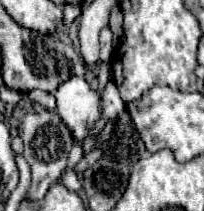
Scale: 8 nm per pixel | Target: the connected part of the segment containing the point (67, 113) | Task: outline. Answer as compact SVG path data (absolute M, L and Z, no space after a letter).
M72 76L66 80L66 84L62 84L62 88L58 88L54 96L58 102L58 114L68 126L74 142L84 142L100 118L96 92L84 78Z

